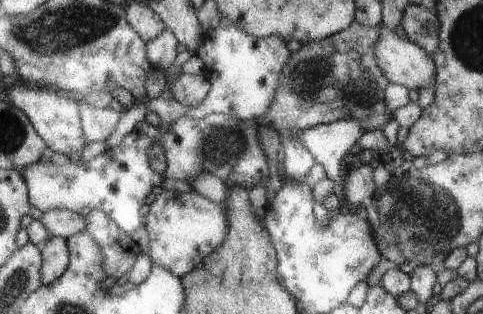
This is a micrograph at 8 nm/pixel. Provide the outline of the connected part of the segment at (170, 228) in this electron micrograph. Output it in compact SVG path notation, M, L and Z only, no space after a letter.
M163 189L154 196L142 224L149 238L147 255L169 272L183 276L205 260L225 238L225 210L221 204L209 202L193 192L173 192Z

